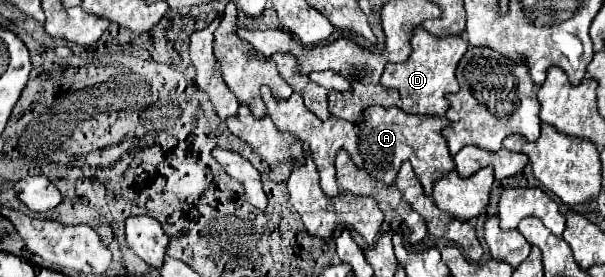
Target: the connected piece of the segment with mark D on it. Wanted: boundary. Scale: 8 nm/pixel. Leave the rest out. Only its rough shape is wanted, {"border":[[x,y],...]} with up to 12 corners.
{"border":[[412,35],[404,63],[388,63],[380,85],[412,115],[446,115],[468,43]]}

